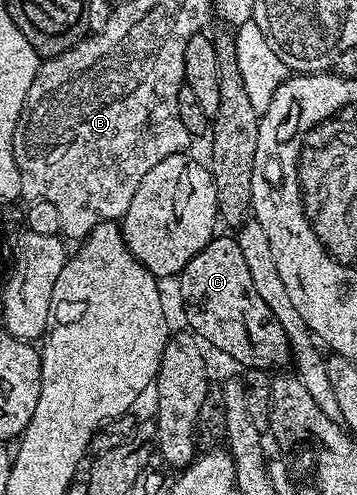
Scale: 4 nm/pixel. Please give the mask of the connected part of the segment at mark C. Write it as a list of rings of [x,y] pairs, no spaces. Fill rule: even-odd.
[[[219,234],[212,238],[195,257],[190,258],[178,274],[177,282],[179,296],[183,299],[183,308],[187,311],[192,333],[198,334],[204,341],[207,339],[213,347],[220,348],[227,356],[232,356],[237,363],[248,364],[248,369],[251,370],[279,370],[286,360],[288,363],[292,359],[289,338],[281,322],[273,318],[273,310],[269,310],[269,306],[265,306],[264,300],[261,299],[261,294],[257,294],[253,278],[249,275],[249,266],[245,266],[245,254],[241,254],[241,246],[234,235]]]

